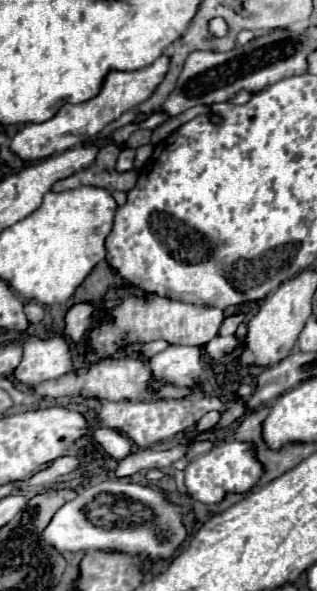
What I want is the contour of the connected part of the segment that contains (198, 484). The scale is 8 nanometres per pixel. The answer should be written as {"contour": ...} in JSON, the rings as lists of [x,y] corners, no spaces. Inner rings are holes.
{"contour":[[[224,442],[216,448],[212,448],[208,454],[194,460],[192,464],[188,464],[184,472],[186,472],[186,488],[192,496],[192,500],[200,500],[204,504],[214,504],[214,502],[220,502],[226,492],[250,490],[262,476],[262,464],[254,458],[250,444]]]}

